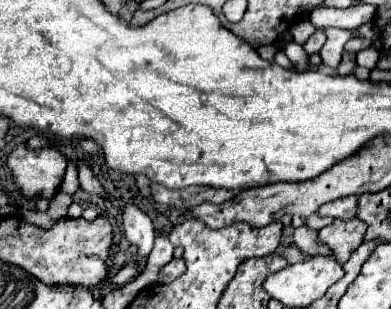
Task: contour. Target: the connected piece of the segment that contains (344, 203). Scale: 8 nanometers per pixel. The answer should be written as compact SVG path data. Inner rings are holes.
M343 197L343 199L335 199L331 203L325 203L319 209L319 215L329 215L333 219L341 219L341 221L351 221L357 215L357 197Z

